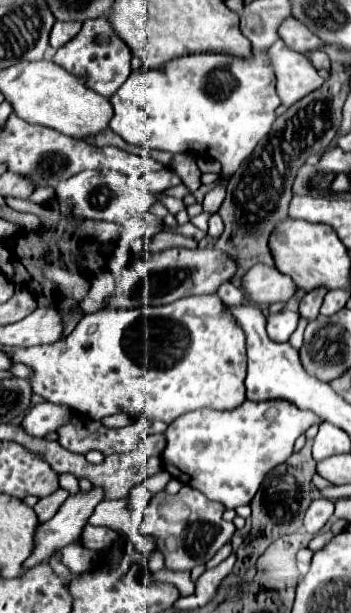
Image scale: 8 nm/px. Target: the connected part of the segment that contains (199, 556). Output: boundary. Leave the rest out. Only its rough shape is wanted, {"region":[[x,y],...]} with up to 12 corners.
{"region":[[183,486],[157,494],[149,536],[165,566],[211,560],[235,532],[225,508]]}

